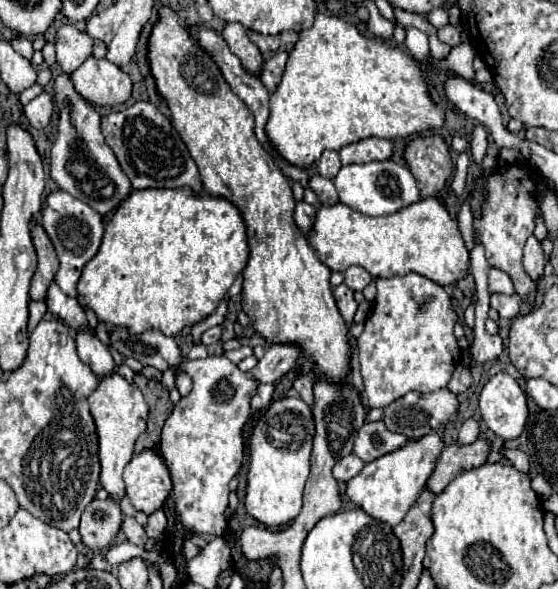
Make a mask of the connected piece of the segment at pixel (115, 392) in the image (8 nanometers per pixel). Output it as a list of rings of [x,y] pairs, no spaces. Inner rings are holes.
[[[119,372],[105,374],[99,380],[99,386],[89,396],[89,406],[91,406],[91,414],[97,424],[97,434],[99,434],[99,458],[101,458],[99,480],[103,488],[111,494],[111,498],[119,500],[125,494],[125,482],[121,474],[123,474],[125,464],[133,456],[135,440],[145,430],[149,408],[147,408],[147,402],[141,390],[133,382],[127,382]]]

